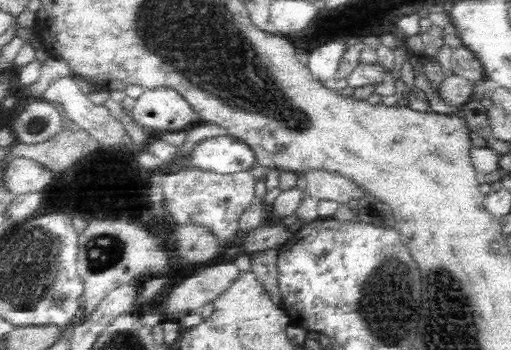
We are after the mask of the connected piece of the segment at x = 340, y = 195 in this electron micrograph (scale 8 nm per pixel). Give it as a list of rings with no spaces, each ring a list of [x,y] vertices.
[[[315,170],[304,172],[304,176],[307,182],[305,192],[317,202],[335,200],[338,204],[347,204],[352,199],[359,200],[364,193],[351,180],[338,173]]]

